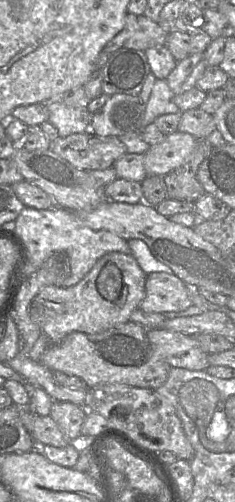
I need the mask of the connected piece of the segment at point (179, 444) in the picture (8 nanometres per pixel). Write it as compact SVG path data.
M104 384L88 388L84 408L103 416L109 426L125 432L138 444L155 450L173 452L178 459L190 461L194 450L171 402L156 390L124 384Z

